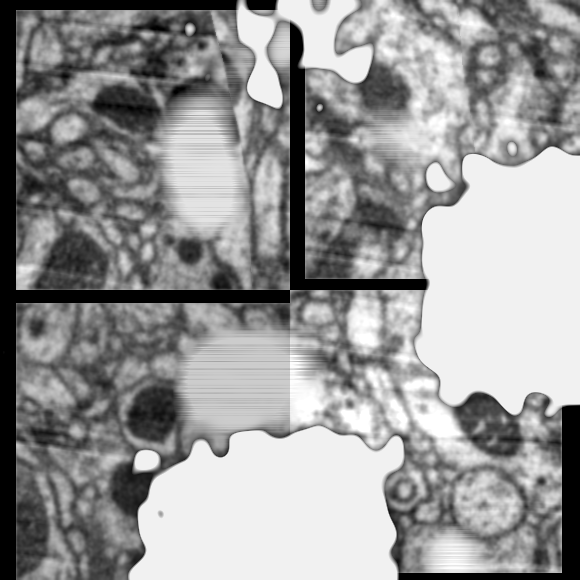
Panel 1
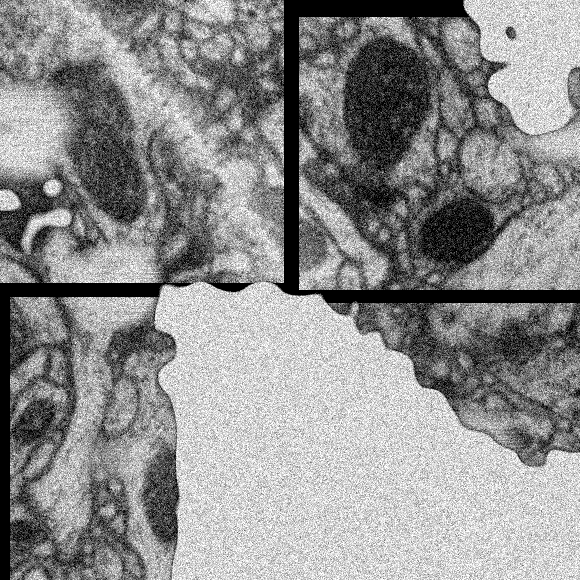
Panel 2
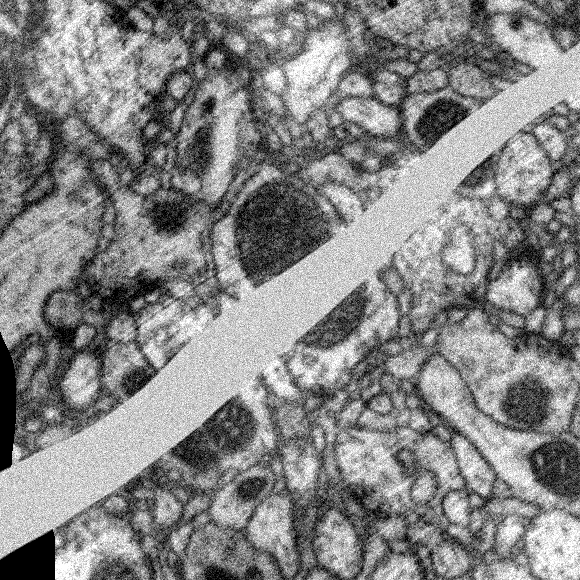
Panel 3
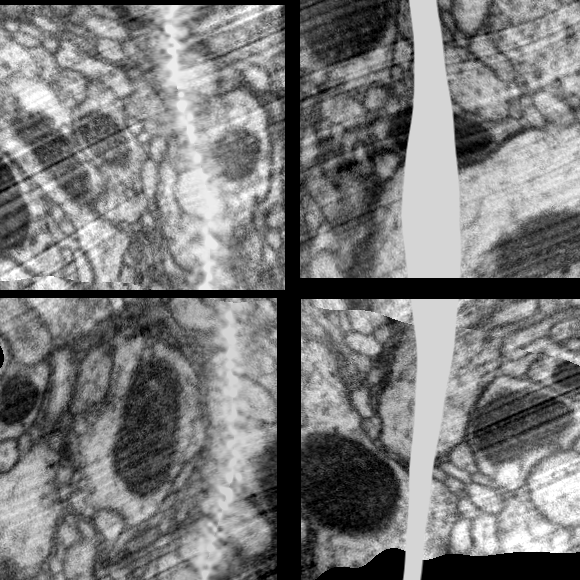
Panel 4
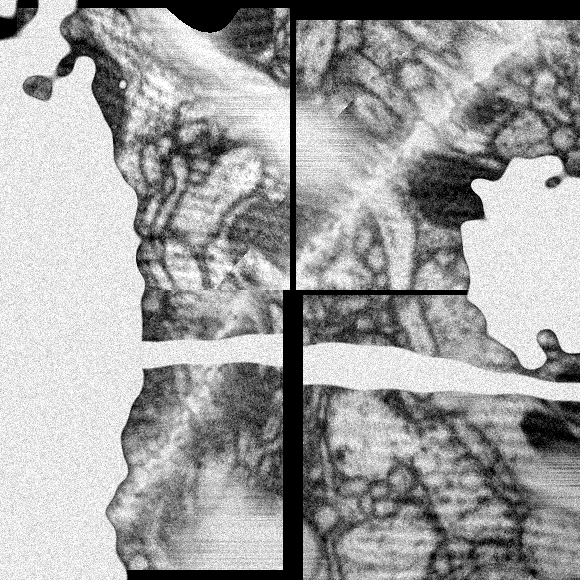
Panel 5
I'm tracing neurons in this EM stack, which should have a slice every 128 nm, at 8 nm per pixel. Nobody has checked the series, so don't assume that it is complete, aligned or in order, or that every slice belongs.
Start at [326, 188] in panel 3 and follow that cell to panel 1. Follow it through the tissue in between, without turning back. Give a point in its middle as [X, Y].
[64, 488]

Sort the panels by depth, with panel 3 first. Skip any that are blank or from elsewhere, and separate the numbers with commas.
3, 1, 5, 2, 4

